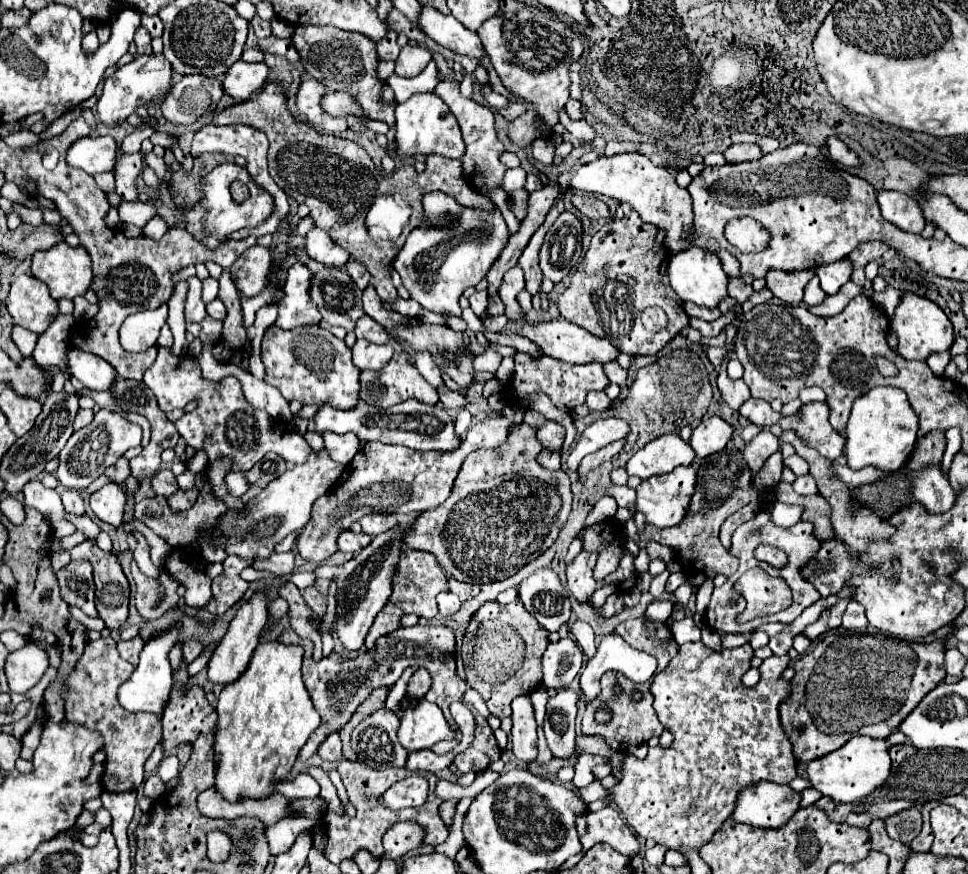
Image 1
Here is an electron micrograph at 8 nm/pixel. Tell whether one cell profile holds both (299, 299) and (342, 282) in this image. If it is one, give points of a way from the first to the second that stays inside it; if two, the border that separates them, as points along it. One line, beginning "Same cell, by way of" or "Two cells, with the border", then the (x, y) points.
Two cells, with the border (313, 272), (313, 275), (310, 279), (309, 294), (311, 297), (311, 302), (314, 302), (314, 305), (318, 308), (318, 311), (322, 316), (322, 323)

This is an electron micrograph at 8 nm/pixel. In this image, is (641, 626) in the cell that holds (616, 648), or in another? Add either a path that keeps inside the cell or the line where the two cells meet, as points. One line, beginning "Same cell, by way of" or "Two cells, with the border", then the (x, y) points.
Two cells, with the border (615, 632), (632, 649), (643, 651), (656, 658), (659, 670)

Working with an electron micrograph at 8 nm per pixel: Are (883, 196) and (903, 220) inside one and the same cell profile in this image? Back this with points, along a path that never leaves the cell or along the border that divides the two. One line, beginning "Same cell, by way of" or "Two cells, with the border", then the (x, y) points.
Same cell, by way of (892, 218)

